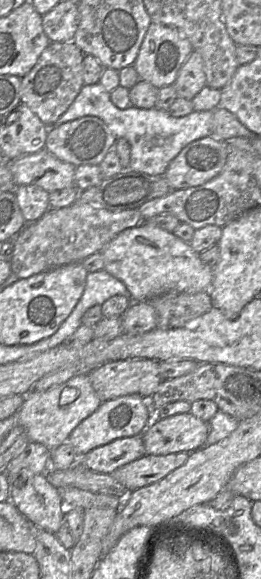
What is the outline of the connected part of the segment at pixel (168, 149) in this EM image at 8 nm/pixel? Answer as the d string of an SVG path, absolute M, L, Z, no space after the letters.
M97 82L92 85L83 85L73 103L58 118L54 126L85 116L97 117L106 124L117 139L124 138L129 142L131 154L127 170L162 176L169 163L185 146L204 137L213 136L213 112L214 110L193 111L189 115L176 118L170 116L165 110L155 108L141 109L130 106L119 109L111 102L110 93Z

